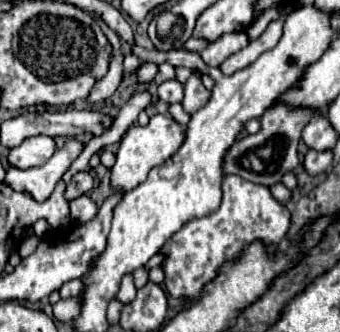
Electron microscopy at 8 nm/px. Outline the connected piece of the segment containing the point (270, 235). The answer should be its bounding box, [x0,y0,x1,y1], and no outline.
[161,178,289,298]

